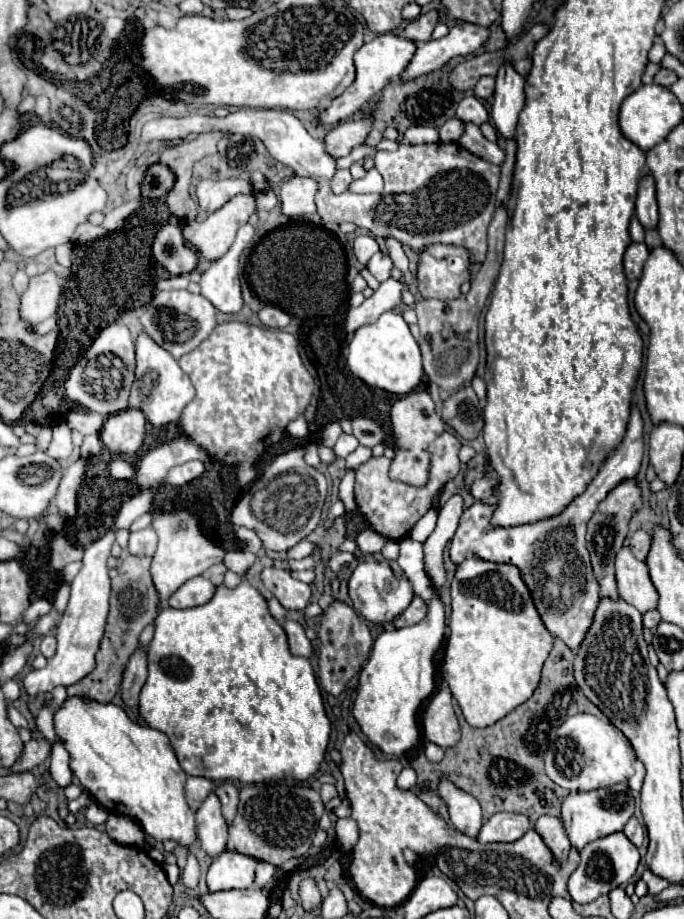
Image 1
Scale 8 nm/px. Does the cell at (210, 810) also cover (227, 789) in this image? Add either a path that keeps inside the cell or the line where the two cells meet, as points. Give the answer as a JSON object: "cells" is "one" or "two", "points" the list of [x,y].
{"cells":"two","points":[[214,788],[216,789],[216,794],[218,795],[218,798],[220,799],[222,805],[222,814],[224,815],[225,821],[229,823]]}

